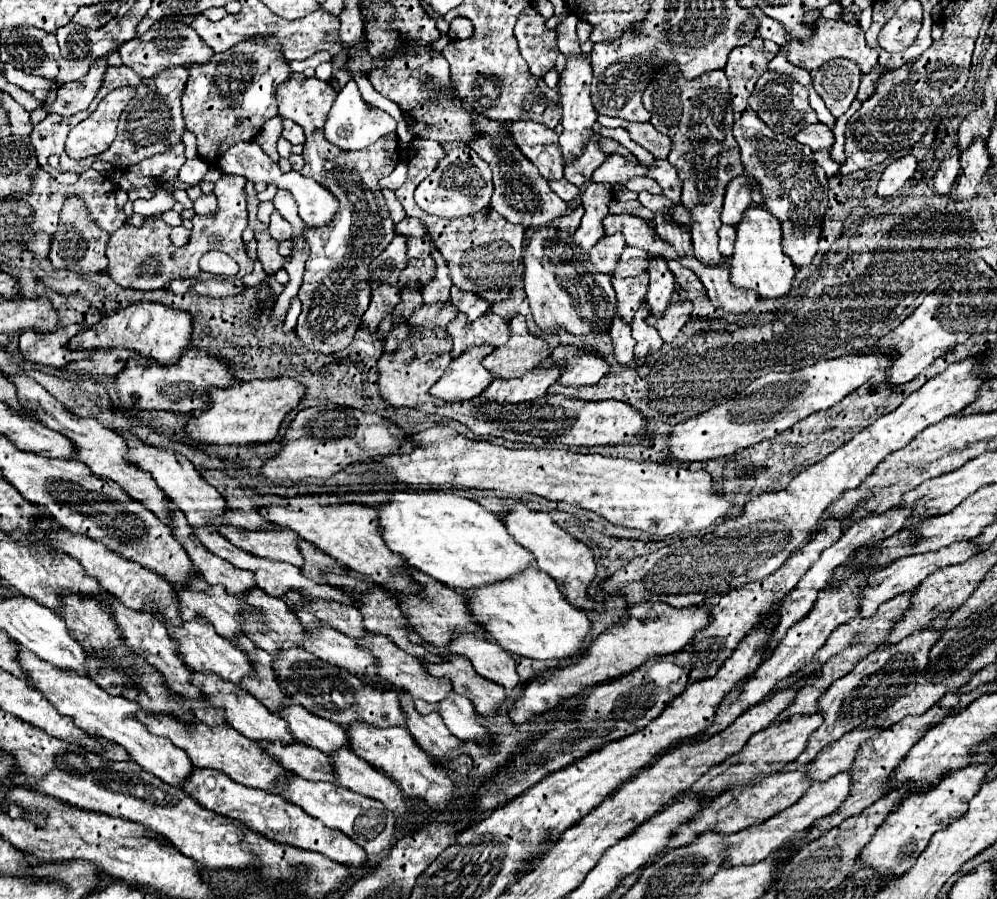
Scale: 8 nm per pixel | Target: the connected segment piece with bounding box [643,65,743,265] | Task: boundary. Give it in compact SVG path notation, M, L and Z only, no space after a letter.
M675 65L663 67L661 71L657 71L655 79L645 89L643 107L651 113L651 123L661 133L667 133L673 141L673 149L671 149L667 159L679 173L679 181L681 181L681 189L683 189L681 191L681 203L689 205L689 209L693 209L691 237L693 237L695 257L703 265L729 265L729 261L717 251L717 241L719 241L717 231L723 225L719 221L719 213L721 213L721 205L723 205L725 187L733 177L739 177L743 173L743 165L739 159L739 145L731 135L733 109L731 109L731 101L729 101L729 81L725 77L725 71L705 73L693 81L687 81L681 77L681 73L677 71Z

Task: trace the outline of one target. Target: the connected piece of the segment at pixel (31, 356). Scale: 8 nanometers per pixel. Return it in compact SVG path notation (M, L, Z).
M67 325L59 327L53 333L37 333L37 331L23 331L19 335L19 355L27 361L57 367L61 369L69 361L89 357L89 351L69 351L67 343L73 335L81 331L81 325Z

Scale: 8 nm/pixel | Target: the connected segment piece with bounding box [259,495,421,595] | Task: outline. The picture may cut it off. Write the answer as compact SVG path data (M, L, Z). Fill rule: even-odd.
M307 495L285 499L281 505L265 505L259 507L259 513L281 527L293 529L301 539L313 543L327 555L335 557L341 565L347 565L353 571L359 571L363 575L369 575L377 585L403 593L403 595L419 595L421 585L413 581L407 573L399 569L409 569L405 559L397 553L393 553L387 543L383 541L381 527L379 527L379 511L375 507L357 505L357 503L345 503L345 505L317 505L313 499L307 499Z

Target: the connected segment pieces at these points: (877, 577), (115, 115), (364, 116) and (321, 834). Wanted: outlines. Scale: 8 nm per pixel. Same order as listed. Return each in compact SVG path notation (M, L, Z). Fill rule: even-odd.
M975 539L955 541L953 545L943 547L943 549L939 549L939 551L909 555L909 557L903 557L903 559L897 559L897 561L889 563L889 565L883 567L883 569L877 569L877 573L869 575L869 587L867 587L865 593L861 595L861 605L859 605L861 615L863 615L863 617L871 617L881 603L889 601L889 599L895 597L897 593L905 593L905 589L915 589L915 587L917 587L929 573L933 573L935 569L941 569L941 567L945 567L945 565L961 563L961 561L973 557L977 551L979 551L979 545L975 543Z
M129 87L111 91L99 103L99 107L69 133L65 143L67 155L73 159L83 159L83 157L97 156L107 150L115 139L121 111L125 109L131 97L133 89Z
M349 81L337 95L331 111L329 111L329 117L325 121L325 139L329 143L335 143L335 147L339 149L345 149L345 151L355 151L355 149L365 149L369 147L373 141L377 141L379 137L383 137L385 133L391 133L395 131L397 123L395 119L381 111L379 107L373 107L369 103L363 101L361 93L359 93L359 87L355 81Z
M195 769L193 781L189 781L189 785L185 785L185 791L195 801L205 805L207 809L213 809L215 813L243 821L245 825L249 825L249 829L265 833L273 841L297 845L301 849L313 849L313 851L323 853L323 855L331 857L333 861L349 865L349 867L367 865L367 853L357 843L353 843L351 837L347 837L345 833L341 833L337 829L325 827L321 821L307 815L303 809L299 809L299 805L289 803L281 795L261 793L259 789L239 785L233 779L229 779L229 775L215 771L215 769Z

